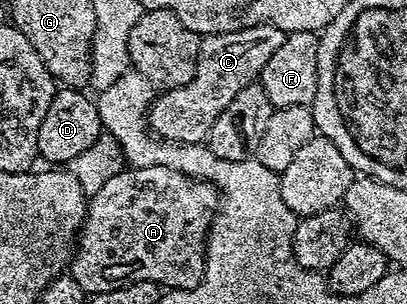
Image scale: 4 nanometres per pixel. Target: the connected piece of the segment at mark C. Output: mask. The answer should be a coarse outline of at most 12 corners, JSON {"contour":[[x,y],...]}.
{"contour":[[213,32],[184,88],[161,91],[153,133],[207,141],[218,114],[257,83],[285,32]]}

